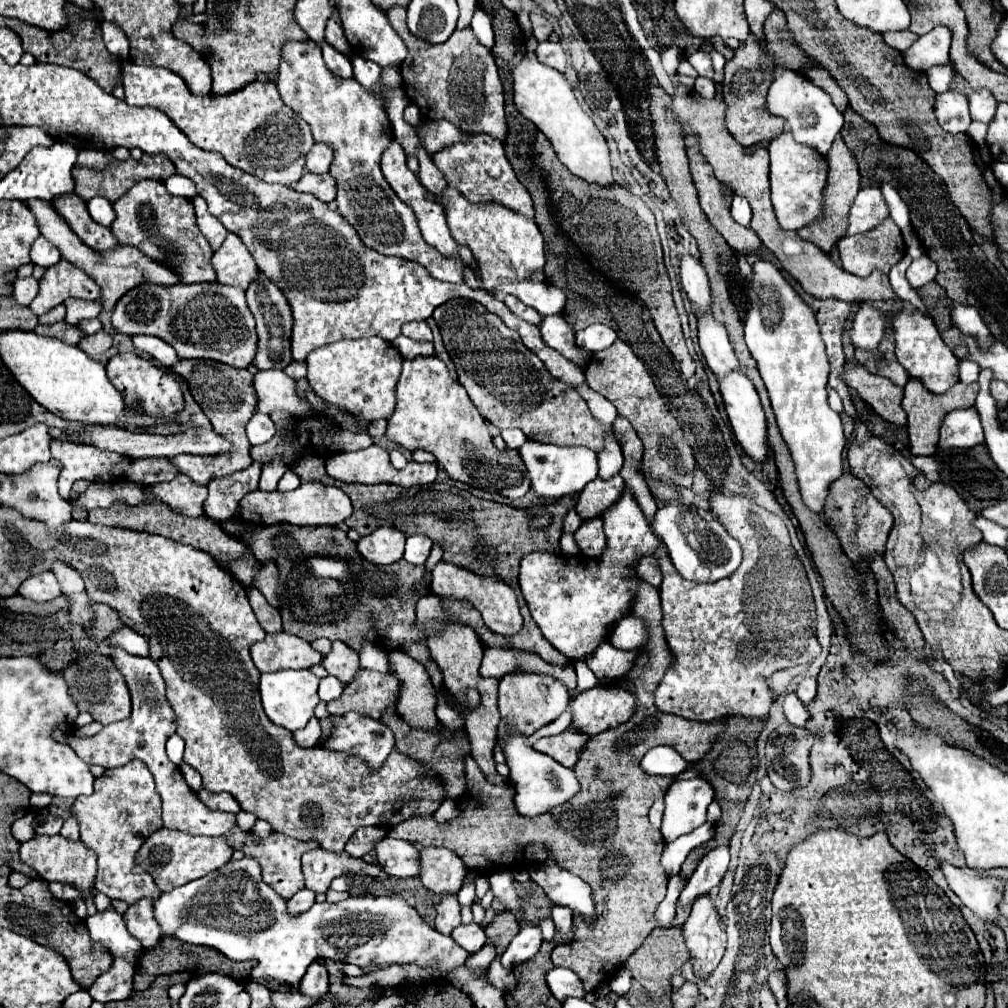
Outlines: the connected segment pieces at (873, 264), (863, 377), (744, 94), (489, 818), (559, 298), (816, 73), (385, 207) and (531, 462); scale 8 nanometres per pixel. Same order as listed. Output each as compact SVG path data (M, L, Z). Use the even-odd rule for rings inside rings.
M886 219L880 227L840 239L838 243L842 267L858 277L868 277L874 269L888 275L890 267L904 257L902 231L892 219Z
M844 365L844 381L854 387L882 419L894 425L906 425L906 411L902 409L904 389L894 385L890 379L872 375L862 365Z
M752 35L750 41L746 41L732 57L732 61L726 63L724 67L724 81L722 81L722 95L726 103L726 129L730 135L742 145L742 147L752 147L762 141L772 141L784 131L784 121L782 117L766 115L764 103L766 103L766 93L770 87L772 77L760 69L760 57L764 55L760 41Z
M642 581L632 605L632 615L642 615L650 629L650 641L640 647L634 667L620 679L620 687L630 687L636 695L638 709L632 719L616 729L590 737L586 749L580 753L578 765L574 767L582 785L582 791L574 799L554 807L552 813L534 819L522 817L514 807L514 789L510 785L488 783L476 761L466 757L468 783L462 799L462 805L466 803L462 817L444 825L438 825L434 817L412 817L388 831L388 837L406 839L422 847L446 847L464 861L466 869L482 875L496 873L496 869L524 869L528 867L524 847L536 841L546 843L558 863L584 879L594 895L596 921L592 925L574 923L574 941L570 945L558 945L552 951L552 963L578 973L588 993L594 993L602 983L610 983L614 979L610 973L624 965L650 931L658 929L658 923L654 923L654 911L666 895L668 881L660 869L664 837L650 825L648 811L652 803L668 791L674 779L642 771L642 757L656 745L670 745L682 753L682 759L694 763L702 759L718 735L724 733L724 719L700 723L658 711L654 691L670 663L674 663L674 655L668 651L670 647L660 627L662 611L658 589Z
M522 281L514 285L504 285L500 289L502 293L512 293L520 301L534 307L543 316L561 314L566 304L566 295L558 287L552 287L550 283L532 283Z
M780 9L774 11L774 15L768 17L766 25L766 49L778 59L778 63L786 63L786 67L794 69L794 71L802 71L814 85L818 85L820 89L824 89L834 105L844 111L848 97L846 93L840 89L840 85L834 81L834 77L830 73L826 73L814 59L810 59L802 47L798 47L798 43L794 43L794 35L790 35L788 27L786 27L786 17Z
M290 41L282 45L282 63L278 71L278 91L282 101L304 119L314 135L314 141L326 143L334 157L330 163L330 175L336 179L336 205L338 213L356 229L358 237L368 249L374 249L382 255L392 255L392 257L402 257L408 261L420 263L432 277L450 281L450 283L464 283L462 275L462 259L456 257L442 257L436 247L430 247L420 233L420 227L416 223L414 211L406 203L398 199L398 195L388 187L382 171L380 171L380 155L386 149L386 143L392 141L392 131L390 131L390 121L386 119L386 109L382 103L380 95L370 95L370 91L364 91L364 87L356 79L342 79L336 77L324 63L320 47L312 41Z
M527 439L518 452L526 465L531 490L542 497L560 499L560 497L578 493L586 487L586 483L598 477L596 453L584 446L560 447Z

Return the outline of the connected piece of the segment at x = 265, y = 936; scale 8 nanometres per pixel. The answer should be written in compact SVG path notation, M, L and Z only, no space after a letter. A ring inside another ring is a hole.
M252 857L230 861L196 881L162 893L158 901L154 901L154 919L162 927L162 935L212 947L232 961L256 959L258 965L252 969L252 979L264 987L270 987L270 991L298 991L308 965L318 957L354 963L358 967L388 967L392 963L416 963L422 967L436 965L440 967L442 975L448 975L454 967L464 965L468 957L468 953L458 947L452 937L432 929L414 907L398 897L350 895L346 901L334 905L326 901L314 903L310 907L310 927L290 927L290 931L286 931L286 927L282 927L282 919L302 919L302 915L290 917L286 913L286 901L272 887L266 887L260 875L260 865Z

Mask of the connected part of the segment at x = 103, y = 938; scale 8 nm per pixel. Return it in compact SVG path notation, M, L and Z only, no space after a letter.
M116 909L98 911L96 915L86 919L86 925L90 937L102 943L112 957L126 957L130 961L138 959L142 951L142 943L138 943L138 939L134 939L128 933L122 915Z

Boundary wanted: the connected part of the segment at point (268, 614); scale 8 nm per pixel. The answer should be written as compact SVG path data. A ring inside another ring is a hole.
M254 587L248 589L248 599L250 599L250 605L252 605L262 629L266 629L266 633L280 633L282 631L282 621L280 621L278 609L272 607L264 599L264 595Z

